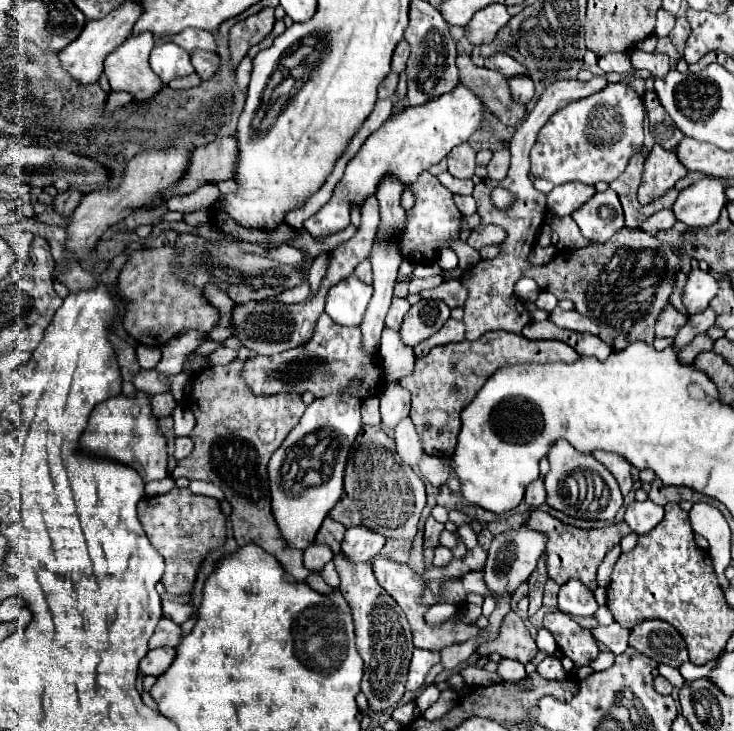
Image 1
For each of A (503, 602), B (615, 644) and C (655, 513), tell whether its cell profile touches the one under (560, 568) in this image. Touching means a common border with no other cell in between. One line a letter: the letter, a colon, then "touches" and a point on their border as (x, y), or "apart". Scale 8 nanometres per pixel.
A: touches (541, 533)
B: apart
C: touches (627, 524)

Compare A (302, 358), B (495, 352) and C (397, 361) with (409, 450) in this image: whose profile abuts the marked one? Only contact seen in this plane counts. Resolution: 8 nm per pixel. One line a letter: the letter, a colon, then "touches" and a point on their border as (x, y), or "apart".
A: apart
B: touches (418, 434)
C: apart

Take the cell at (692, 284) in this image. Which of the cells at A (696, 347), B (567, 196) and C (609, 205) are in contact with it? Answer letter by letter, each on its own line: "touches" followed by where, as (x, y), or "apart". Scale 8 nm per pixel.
A: apart
B: apart
C: apart

